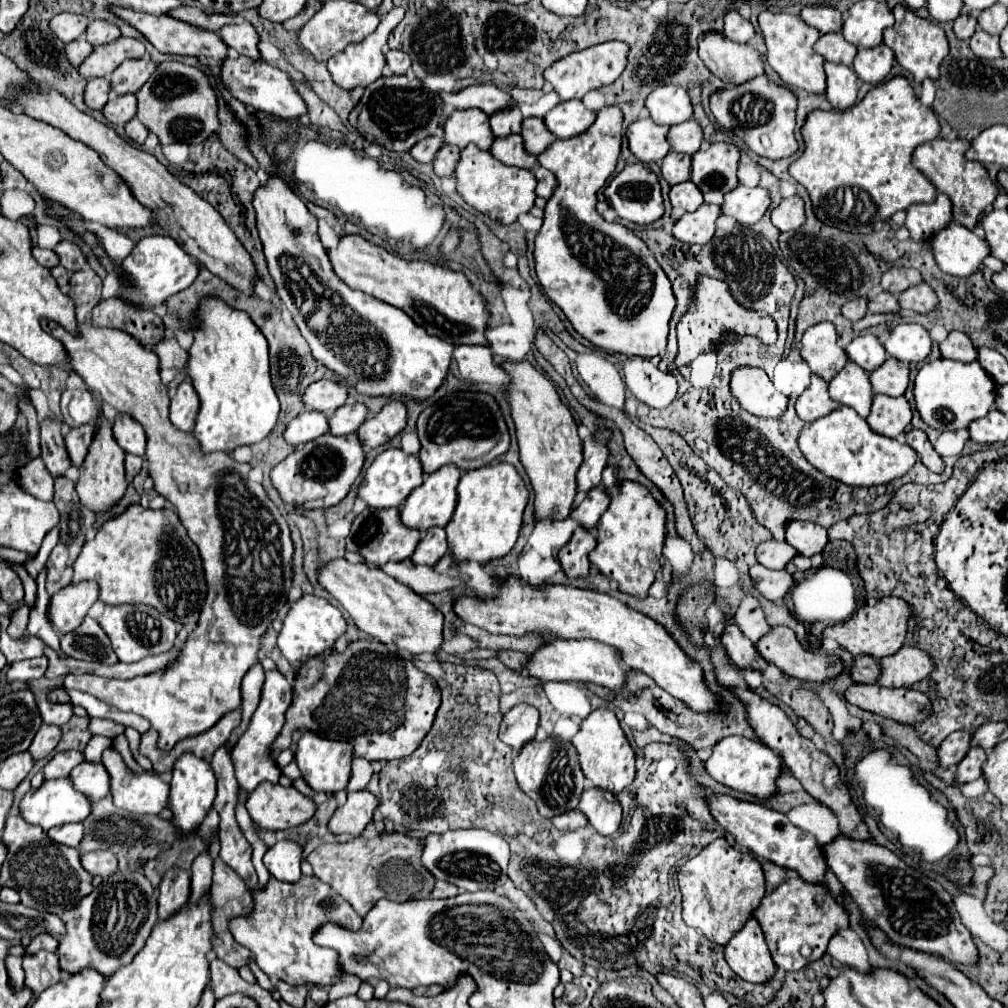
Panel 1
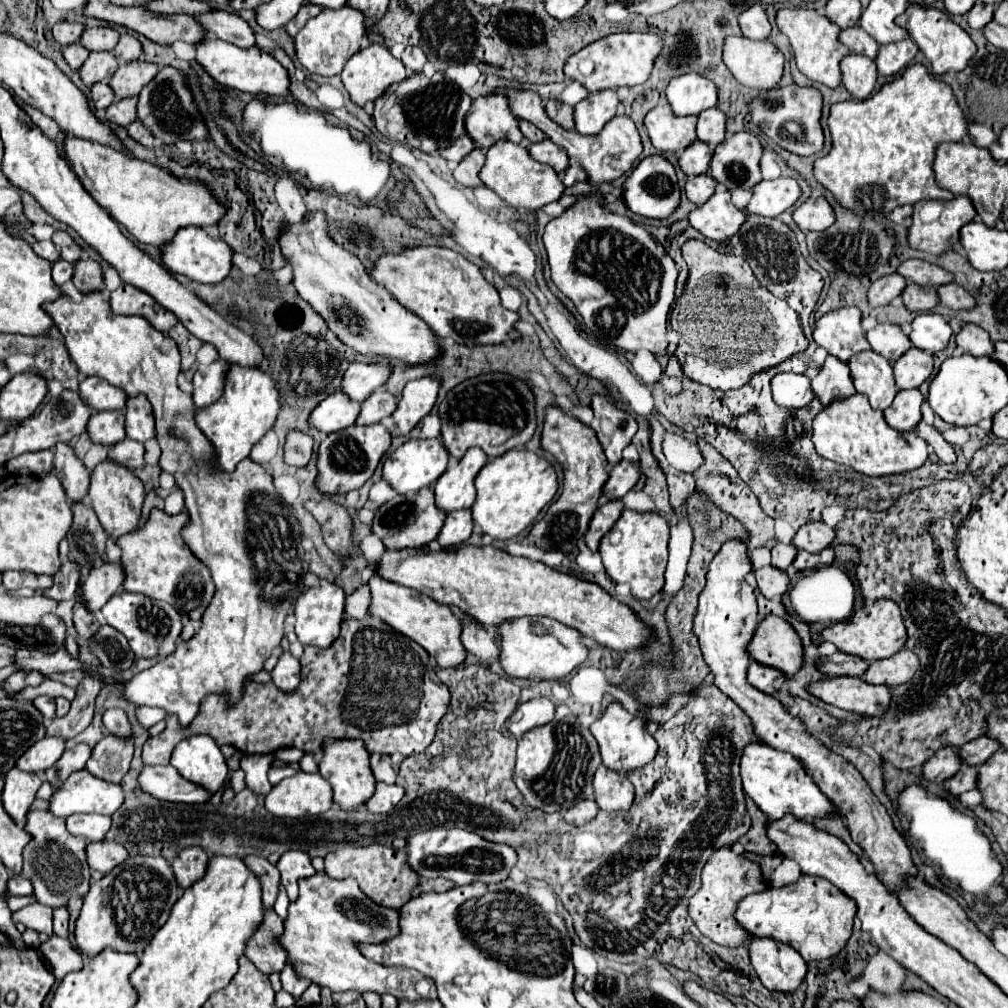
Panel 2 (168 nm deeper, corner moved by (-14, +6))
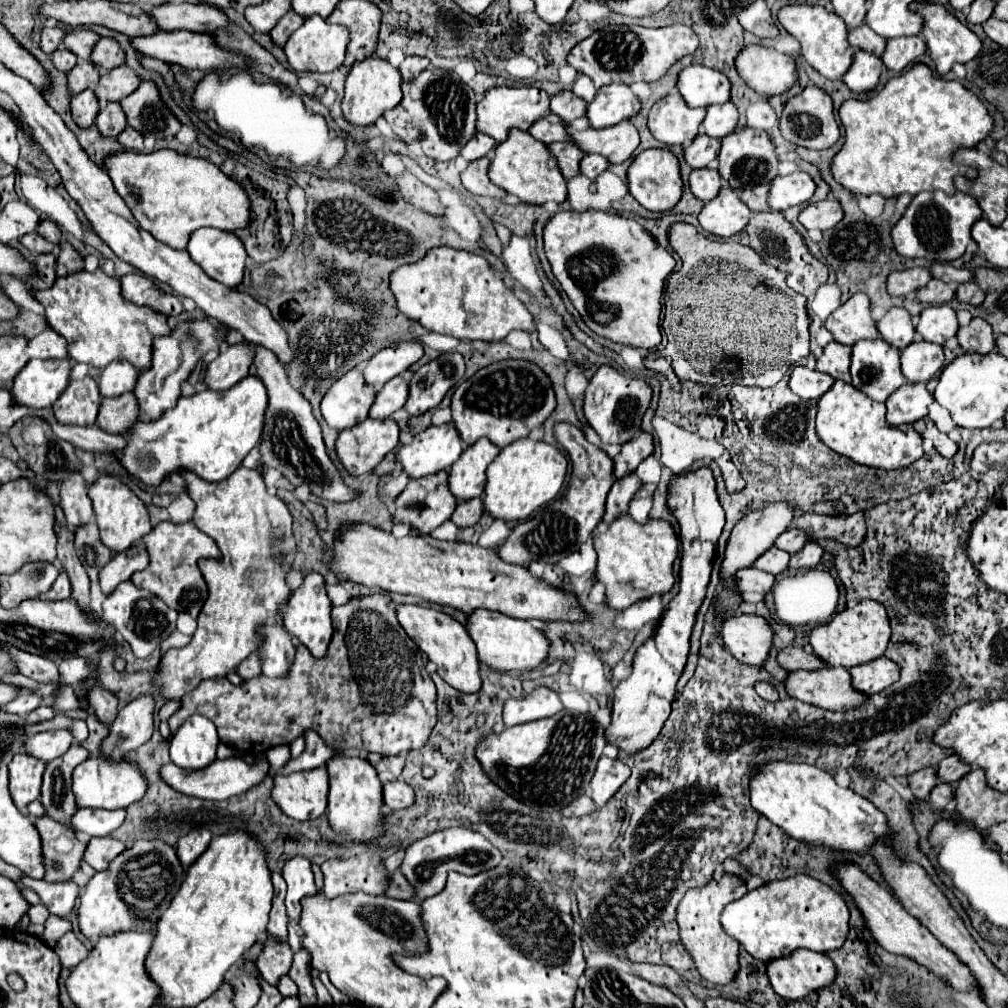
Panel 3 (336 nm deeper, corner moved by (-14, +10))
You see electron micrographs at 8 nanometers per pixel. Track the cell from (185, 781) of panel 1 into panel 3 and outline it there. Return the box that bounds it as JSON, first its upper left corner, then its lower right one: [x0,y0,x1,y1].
[170,714,216,768]

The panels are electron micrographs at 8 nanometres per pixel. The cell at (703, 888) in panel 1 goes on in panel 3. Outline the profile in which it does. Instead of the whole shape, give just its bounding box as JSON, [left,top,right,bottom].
[676,876,746,984]

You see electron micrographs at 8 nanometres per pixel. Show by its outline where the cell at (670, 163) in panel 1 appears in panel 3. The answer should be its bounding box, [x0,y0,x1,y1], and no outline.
[684,132,720,168]

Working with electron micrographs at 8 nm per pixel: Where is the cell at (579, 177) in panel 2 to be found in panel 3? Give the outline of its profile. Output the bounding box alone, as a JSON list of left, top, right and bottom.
[580,154,610,180]

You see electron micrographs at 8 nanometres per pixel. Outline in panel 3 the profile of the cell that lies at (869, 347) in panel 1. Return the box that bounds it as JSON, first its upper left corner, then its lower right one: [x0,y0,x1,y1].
[878,308,916,350]

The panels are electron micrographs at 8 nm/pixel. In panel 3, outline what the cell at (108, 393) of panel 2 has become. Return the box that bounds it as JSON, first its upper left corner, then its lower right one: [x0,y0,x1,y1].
[98,360,140,398]

